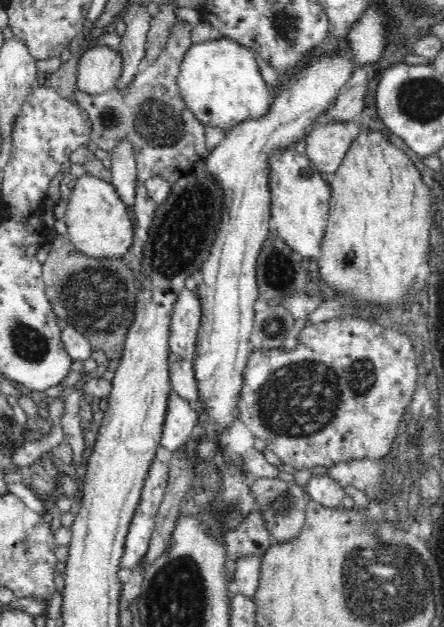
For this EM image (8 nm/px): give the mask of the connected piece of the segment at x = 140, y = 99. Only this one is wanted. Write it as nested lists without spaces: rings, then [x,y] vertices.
[[[176,23],[165,51],[155,63],[133,77],[133,83],[121,91],[115,87],[105,93],[91,95],[77,89],[71,97],[89,114],[90,139],[109,155],[118,143],[127,138],[133,144],[137,160],[136,180],[139,182],[161,176],[172,185],[186,173],[203,165],[209,153],[206,149],[205,125],[201,124],[181,97],[177,78],[187,51],[194,45],[191,38],[193,25]]]

